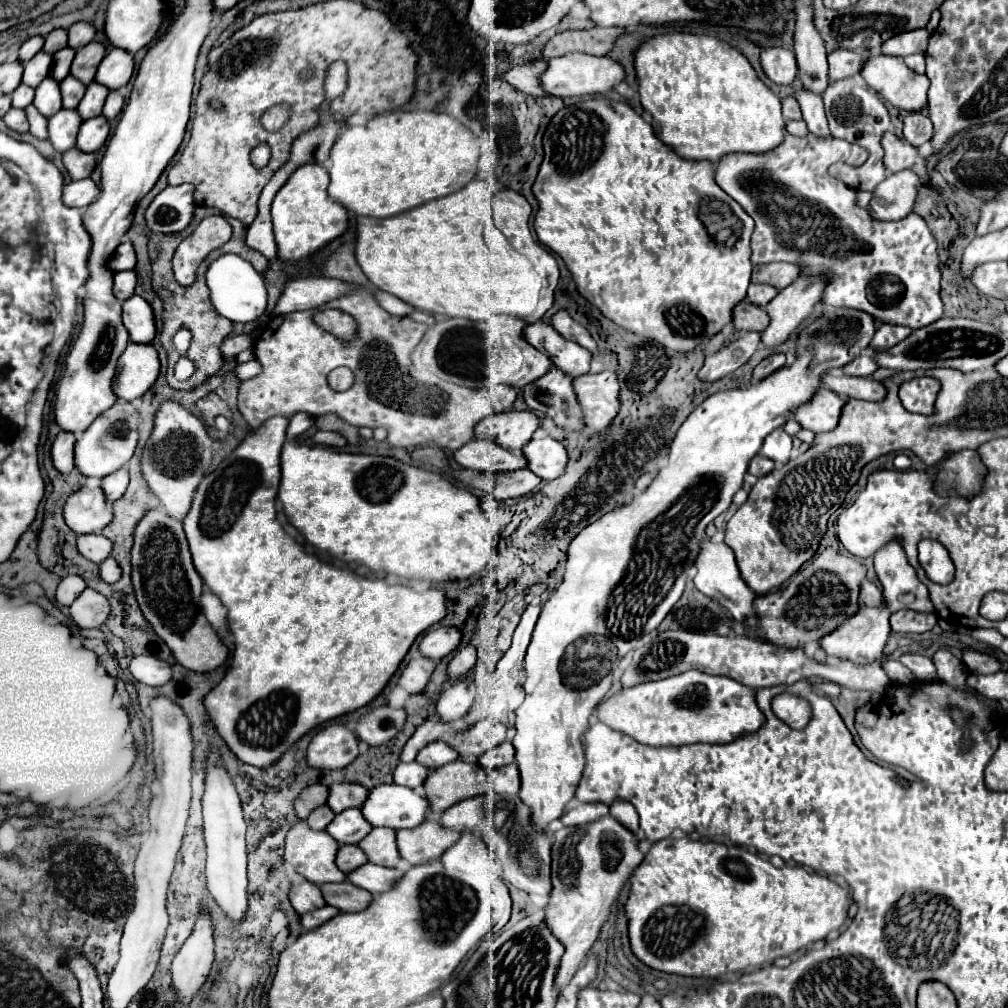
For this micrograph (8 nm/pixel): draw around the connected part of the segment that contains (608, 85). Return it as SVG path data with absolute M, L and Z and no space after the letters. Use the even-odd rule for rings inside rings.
M566 54L560 58L548 60L548 70L542 74L540 82L544 90L550 96L560 96L560 98L588 98L588 96L604 96L606 92L612 92L620 82L626 80L626 72L620 62L616 62L610 56L592 56L592 54Z

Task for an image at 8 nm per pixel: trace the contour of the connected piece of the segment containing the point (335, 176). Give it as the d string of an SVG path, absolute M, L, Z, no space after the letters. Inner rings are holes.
M426 110L378 114L362 126L346 126L336 138L328 158L328 194L356 216L388 218L464 188L476 176L478 156L480 146L476 136L448 114Z

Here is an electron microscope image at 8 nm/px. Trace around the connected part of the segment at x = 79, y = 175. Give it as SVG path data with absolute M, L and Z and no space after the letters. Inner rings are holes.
M70 148L68 152L64 152L62 162L64 162L66 170L70 172L72 180L88 178L92 174L92 170L96 168L96 156L80 152L80 148Z

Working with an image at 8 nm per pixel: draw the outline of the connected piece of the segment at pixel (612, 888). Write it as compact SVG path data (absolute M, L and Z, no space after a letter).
M602 816L596 822L584 824L584 826L562 826L560 830L554 832L554 844L552 844L552 894L550 894L550 904L546 908L546 924L550 926L552 934L566 946L566 952L562 956L558 974L556 974L556 984L562 988L566 980L574 976L578 970L580 962L584 960L586 952L594 944L600 926L604 924L612 902L618 898L624 882L628 876L634 872L634 868L642 862L644 854L640 852L638 846L640 838L632 834L626 826L622 826L614 816Z

